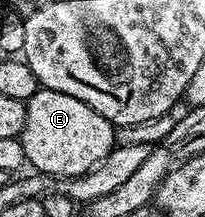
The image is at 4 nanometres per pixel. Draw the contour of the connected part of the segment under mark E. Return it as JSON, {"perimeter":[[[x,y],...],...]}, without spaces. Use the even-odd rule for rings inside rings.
{"perimeter":[[[41,87],[25,104],[25,127],[18,139],[27,156],[26,164],[31,165],[34,172],[47,173],[50,177],[76,177],[101,163],[101,159],[105,159],[105,155],[109,155],[109,151],[117,144],[116,126],[106,121],[97,111],[93,111],[93,107],[81,103],[81,99],[73,99],[73,95],[61,95],[61,91]]]}

